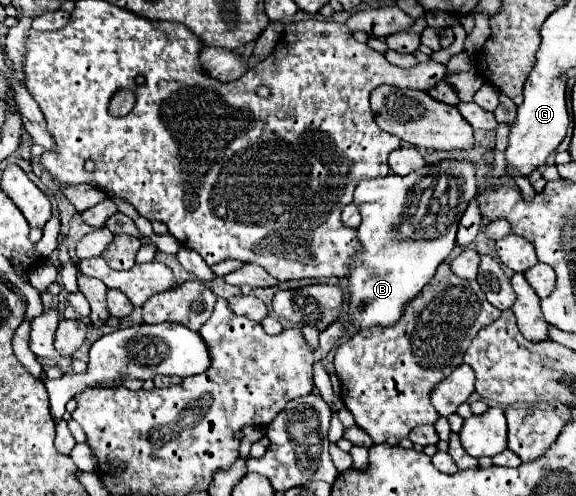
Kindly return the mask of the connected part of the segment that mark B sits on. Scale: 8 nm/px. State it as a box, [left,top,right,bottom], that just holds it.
[349,160,477,332]

